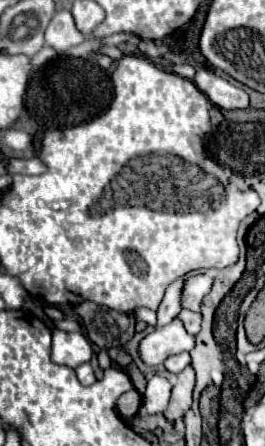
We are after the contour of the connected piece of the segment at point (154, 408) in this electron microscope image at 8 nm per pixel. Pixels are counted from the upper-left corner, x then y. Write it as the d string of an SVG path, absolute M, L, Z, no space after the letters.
M153 375L147 381L147 391L143 395L143 409L147 413L163 413L169 403L169 393L171 383L161 375Z

